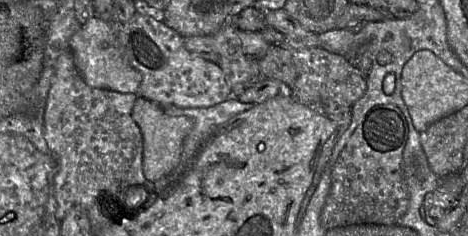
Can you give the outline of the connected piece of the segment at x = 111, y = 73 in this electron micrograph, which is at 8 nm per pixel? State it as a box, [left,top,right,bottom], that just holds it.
[69,16,142,94]

